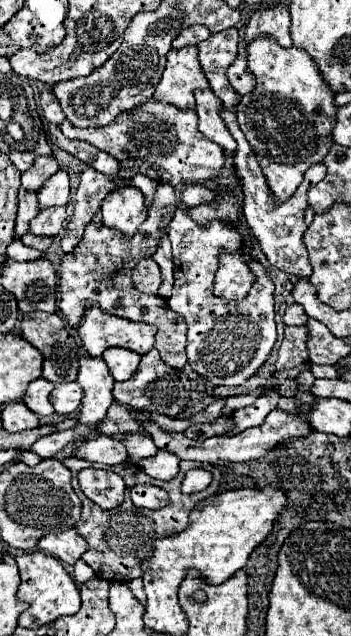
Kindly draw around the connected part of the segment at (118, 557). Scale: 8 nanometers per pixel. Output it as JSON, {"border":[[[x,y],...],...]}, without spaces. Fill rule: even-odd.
{"border":[[[181,461],[181,471],[179,475],[173,479],[173,481],[157,481],[157,479],[151,479],[147,477],[147,473],[143,473],[143,469],[139,469],[137,465],[133,463],[121,463],[121,465],[113,465],[113,467],[107,467],[111,471],[115,471],[117,475],[123,477],[125,485],[127,485],[127,497],[125,501],[117,507],[117,509],[111,509],[111,511],[103,511],[99,509],[95,503],[91,503],[83,493],[79,495],[81,499],[81,519],[77,521],[75,529],[79,531],[79,535],[85,537],[87,541],[87,551],[83,553],[83,561],[95,571],[97,577],[103,577],[107,581],[119,581],[119,583],[129,583],[131,579],[135,577],[141,577],[141,561],[143,557],[149,557],[151,551],[153,551],[153,543],[157,539],[163,539],[167,535],[173,535],[173,533],[179,533],[183,529],[187,529],[189,525],[189,511],[203,499],[215,495],[219,491],[219,481],[221,481],[221,473],[219,469],[215,469],[213,465],[209,463],[197,463],[197,461]],[[189,469],[207,469],[211,475],[213,475],[213,481],[207,489],[199,491],[199,493],[191,493],[191,495],[183,495],[179,491],[183,479],[185,479],[185,473]],[[137,483],[147,483],[147,485],[157,485],[161,489],[165,489],[169,495],[171,495],[171,503],[165,507],[165,509],[157,509],[157,511],[151,511],[151,509],[139,509],[131,503],[129,499],[129,491],[137,485]]]}

